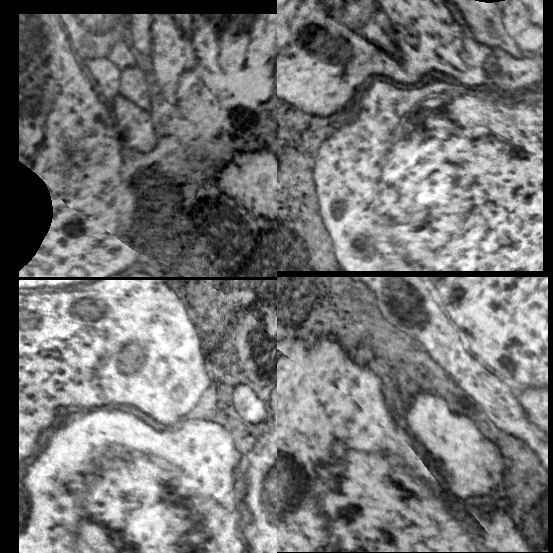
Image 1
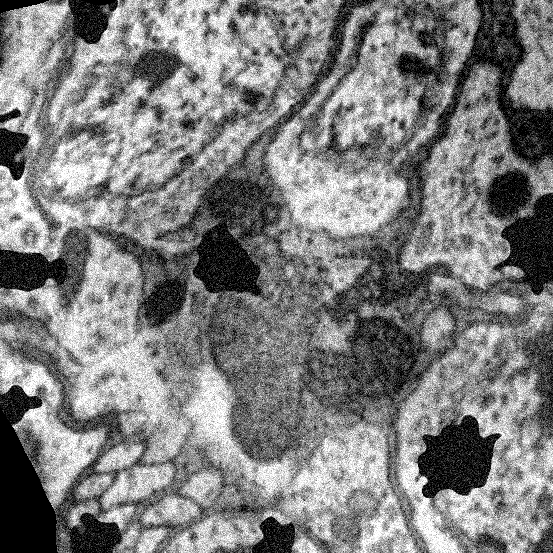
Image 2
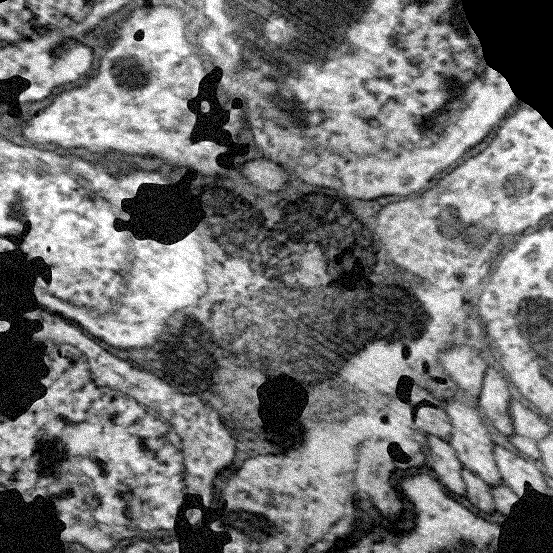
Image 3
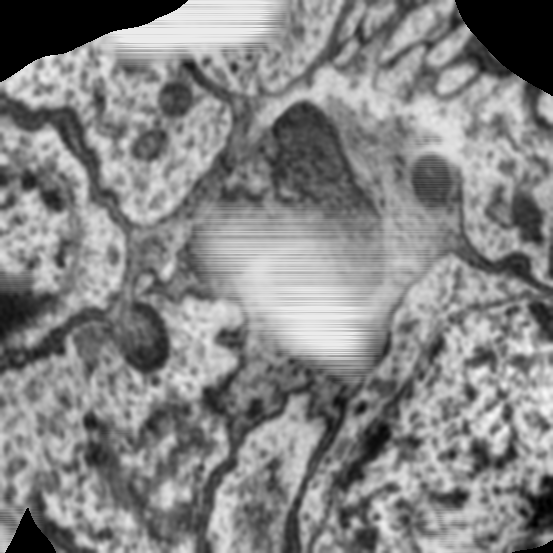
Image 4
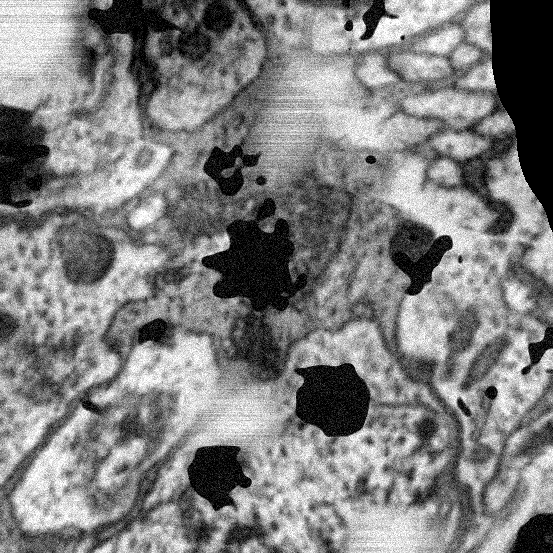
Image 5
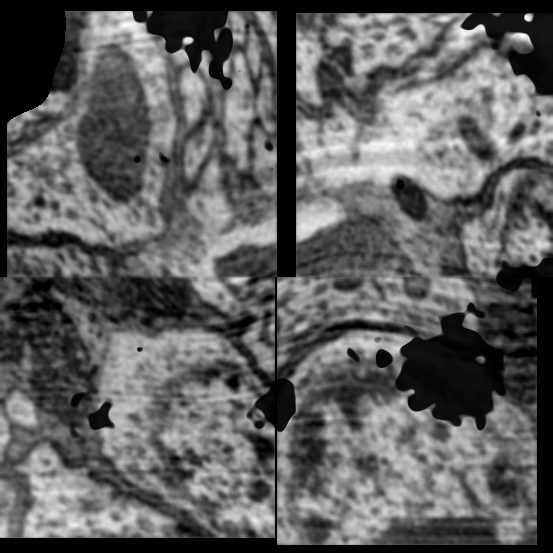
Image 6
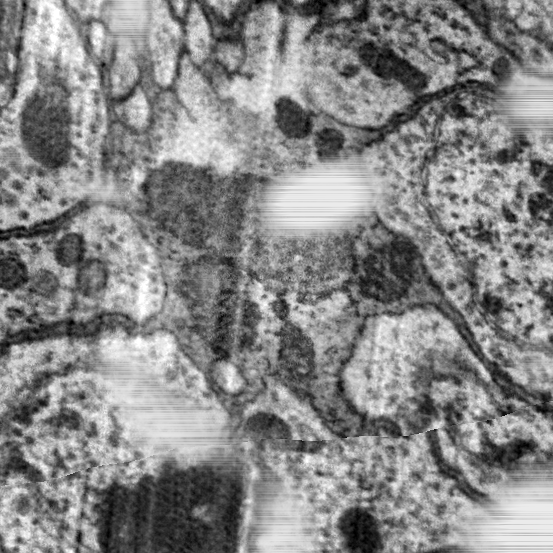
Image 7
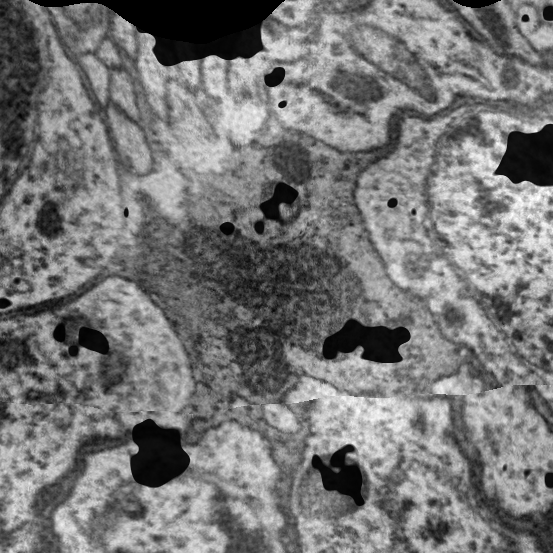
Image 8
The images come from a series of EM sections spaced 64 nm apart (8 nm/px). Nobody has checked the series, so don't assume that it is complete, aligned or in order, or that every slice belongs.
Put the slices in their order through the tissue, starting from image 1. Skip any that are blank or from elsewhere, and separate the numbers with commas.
1, 8, 4, 5, 7, 2, 3, 6

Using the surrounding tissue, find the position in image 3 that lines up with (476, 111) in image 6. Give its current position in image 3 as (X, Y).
(256, 536)

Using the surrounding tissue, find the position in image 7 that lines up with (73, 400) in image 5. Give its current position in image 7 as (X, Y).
(444, 463)

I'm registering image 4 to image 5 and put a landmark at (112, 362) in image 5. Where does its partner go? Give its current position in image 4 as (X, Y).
(217, 442)

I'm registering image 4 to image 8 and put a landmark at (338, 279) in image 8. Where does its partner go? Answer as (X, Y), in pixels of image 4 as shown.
(366, 262)

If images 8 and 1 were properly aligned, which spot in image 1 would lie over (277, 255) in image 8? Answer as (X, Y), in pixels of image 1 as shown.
(266, 233)

